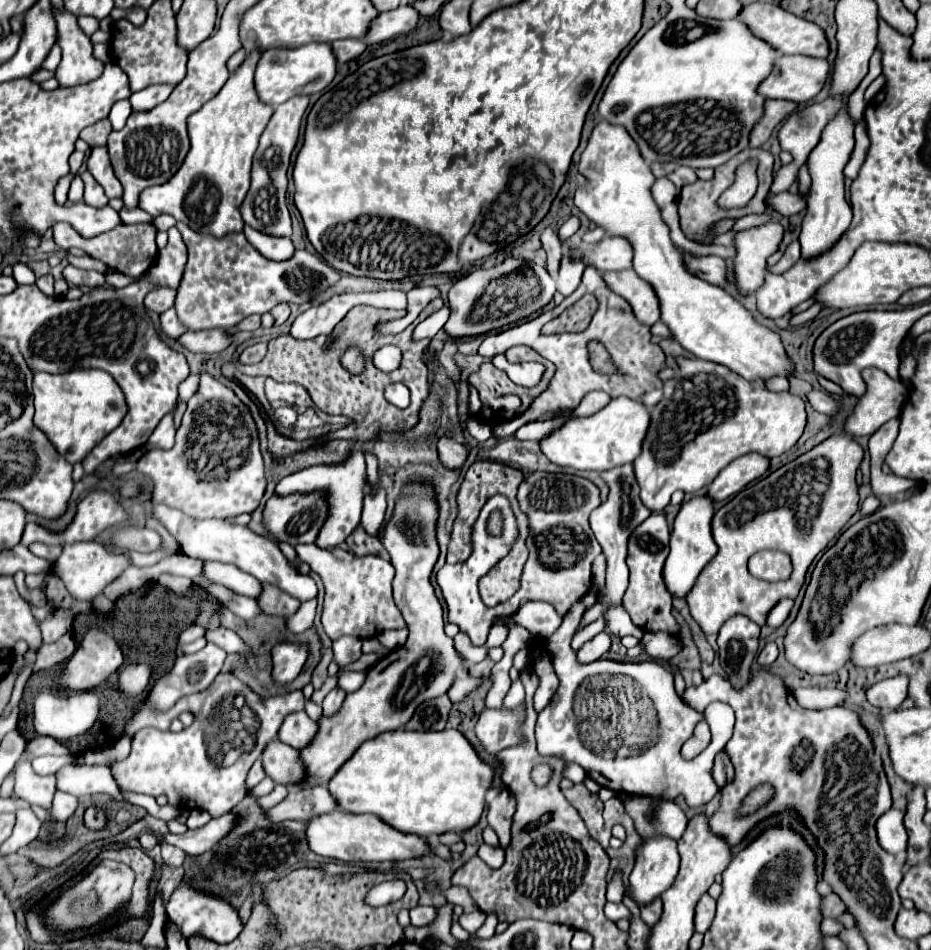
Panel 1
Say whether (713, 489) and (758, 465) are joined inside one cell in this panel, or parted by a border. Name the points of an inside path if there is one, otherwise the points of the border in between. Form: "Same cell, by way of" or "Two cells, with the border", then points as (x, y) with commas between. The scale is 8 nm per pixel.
Same cell, by way of (733, 472)

